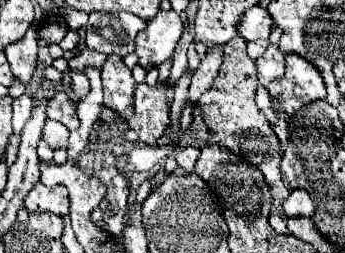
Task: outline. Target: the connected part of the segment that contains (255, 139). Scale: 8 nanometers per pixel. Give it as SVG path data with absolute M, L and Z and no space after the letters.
M235 35L225 47L223 47L223 63L221 69L211 83L209 91L201 95L197 101L197 113L193 119L193 133L205 141L205 143L221 143L233 153L241 153L243 157L249 157L253 165L261 169L265 179L269 181L269 187L273 189L273 205L271 205L271 215L269 223L271 227L287 235L287 217L281 209L283 201L289 197L291 189L287 189L281 181L281 145L277 135L273 133L271 125L255 105L255 89L257 89L257 77L255 77L255 61L247 57L247 43L243 37Z

